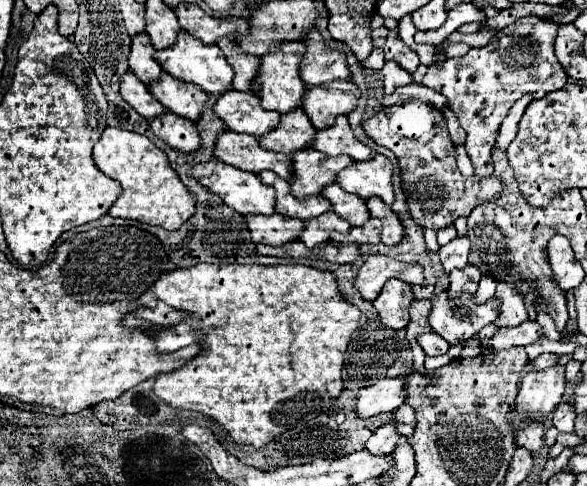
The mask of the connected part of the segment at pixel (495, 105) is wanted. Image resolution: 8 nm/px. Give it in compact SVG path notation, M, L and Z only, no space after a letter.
M526 16L496 32L496 38L492 38L488 46L470 48L466 56L448 58L440 66L428 68L422 84L448 98L450 110L468 134L464 146L474 164L476 176L492 176L494 172L492 148L498 126L502 124L510 106L524 94L544 98L568 82L564 68L554 56L554 38L558 34L558 26L558 22Z

